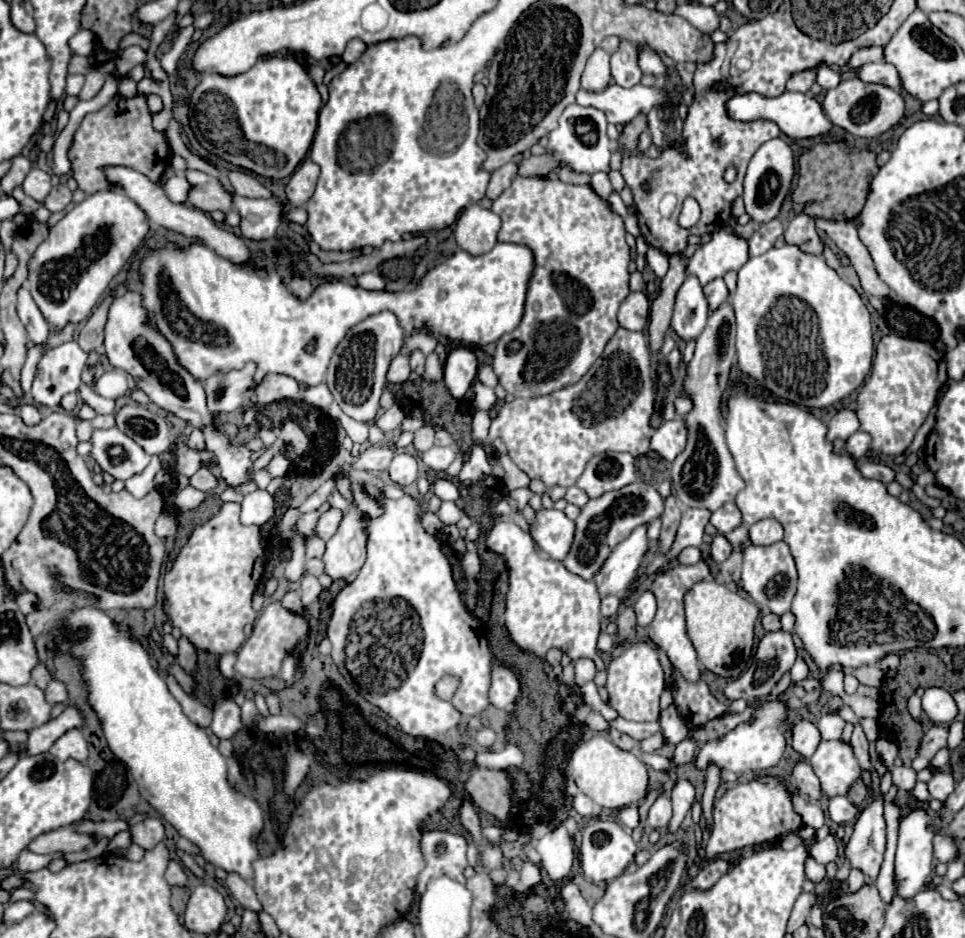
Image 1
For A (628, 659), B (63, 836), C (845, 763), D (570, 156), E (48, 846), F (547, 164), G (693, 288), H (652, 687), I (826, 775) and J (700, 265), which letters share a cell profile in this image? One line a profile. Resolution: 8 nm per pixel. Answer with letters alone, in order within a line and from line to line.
A H
B E
C I
D
F
G
J

